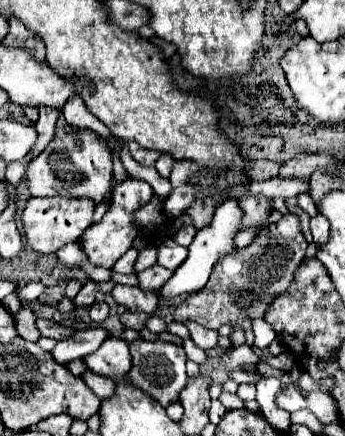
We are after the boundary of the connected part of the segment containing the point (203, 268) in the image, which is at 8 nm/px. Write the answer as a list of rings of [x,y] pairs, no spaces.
[[[230,198],[230,200],[224,200],[216,210],[214,210],[214,216],[212,216],[212,222],[200,230],[196,230],[196,236],[192,240],[192,244],[188,246],[188,256],[186,260],[174,270],[174,276],[160,288],[158,296],[160,298],[176,298],[176,296],[184,296],[184,294],[194,294],[198,290],[202,290],[206,286],[206,282],[210,280],[210,274],[214,270],[214,264],[224,258],[226,254],[234,252],[236,246],[234,246],[234,238],[238,236],[238,230],[240,230],[240,224],[242,224],[242,218],[244,218],[244,212],[240,208],[240,202]]]

